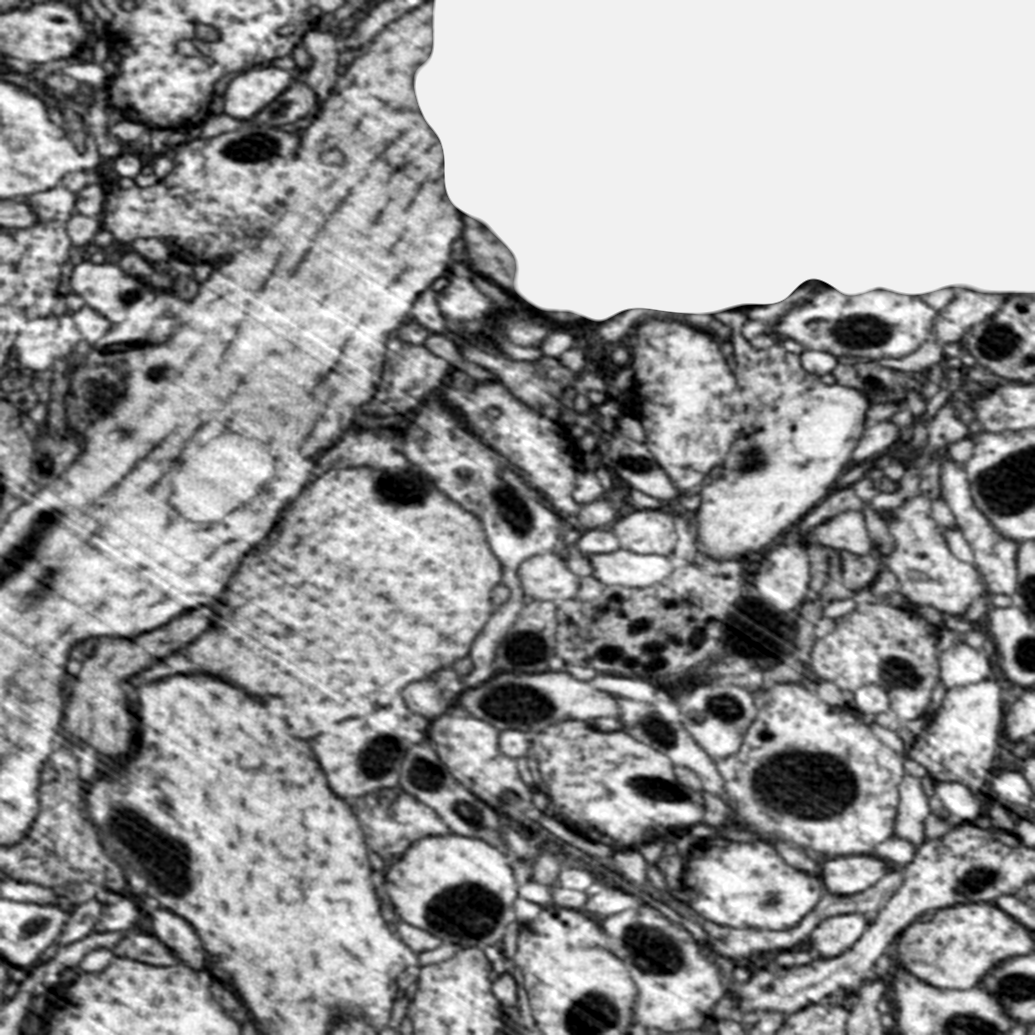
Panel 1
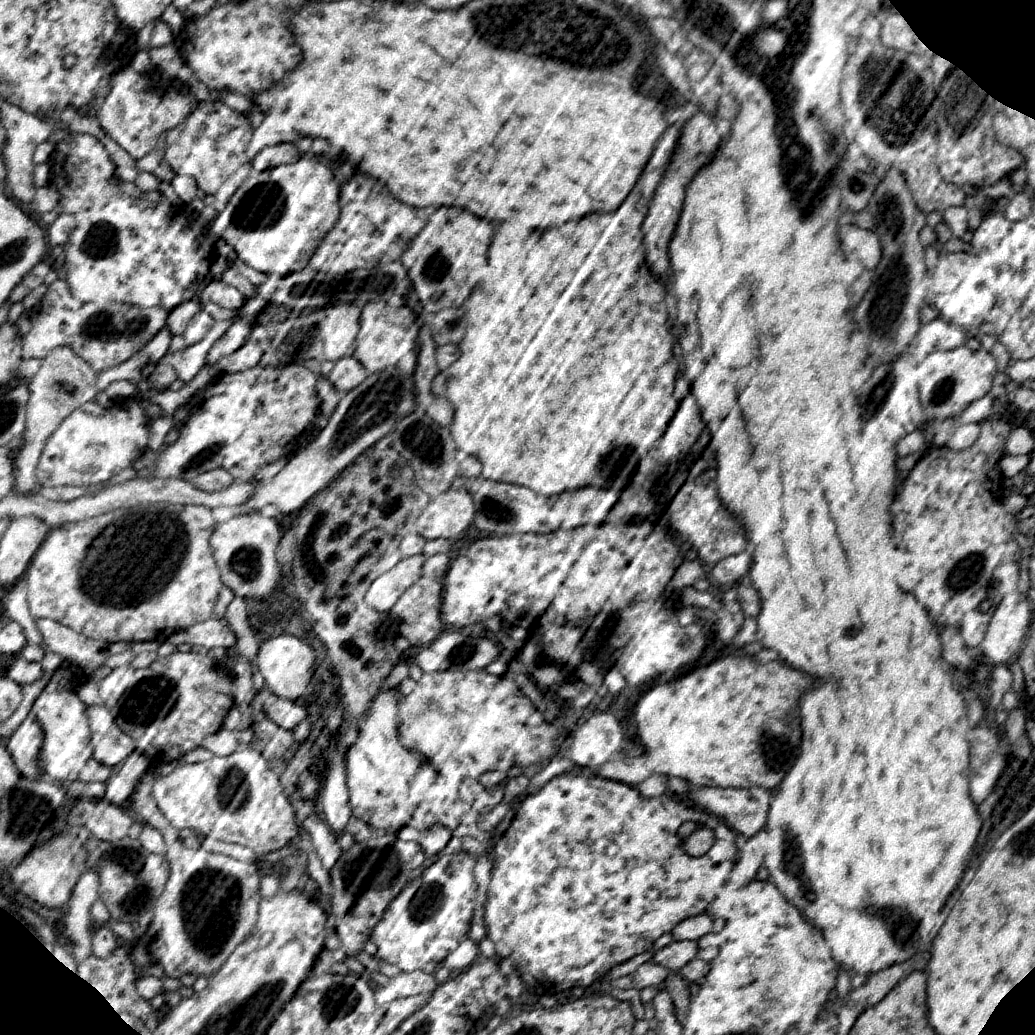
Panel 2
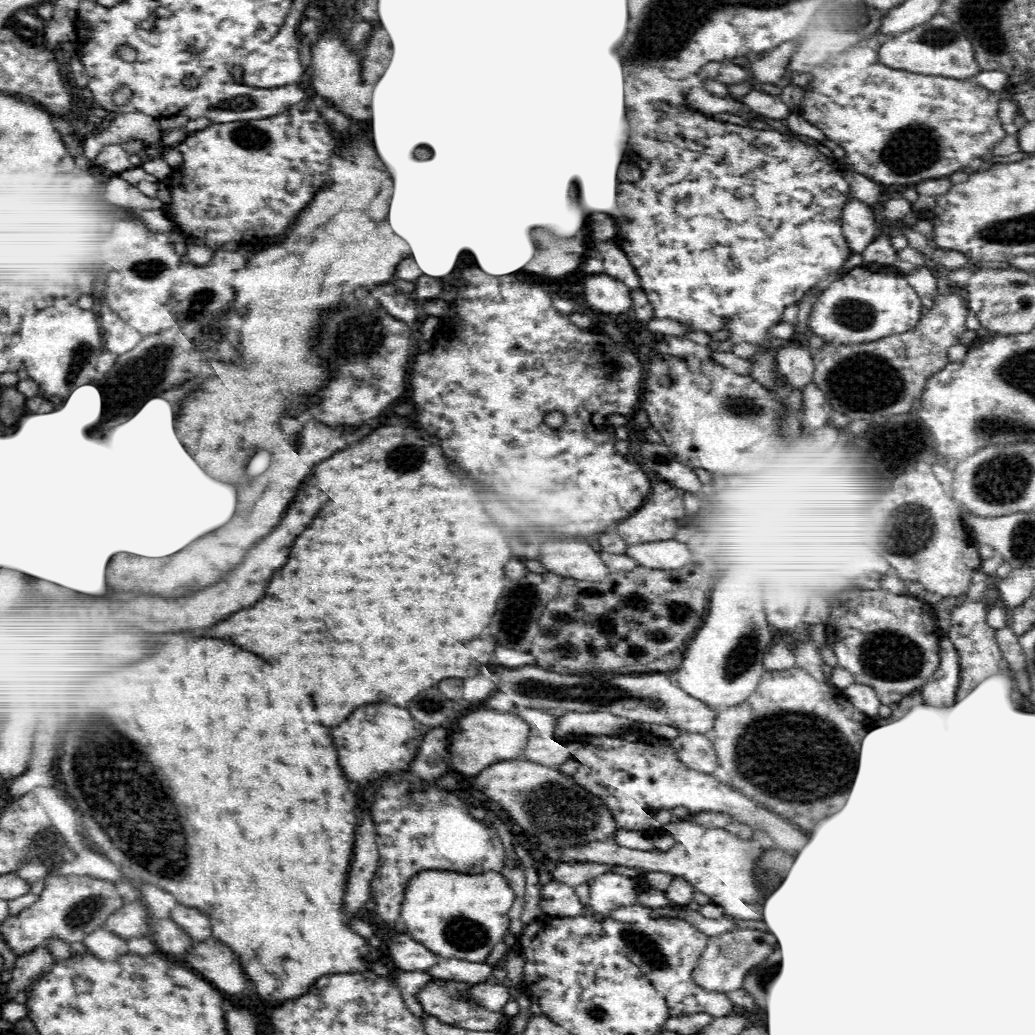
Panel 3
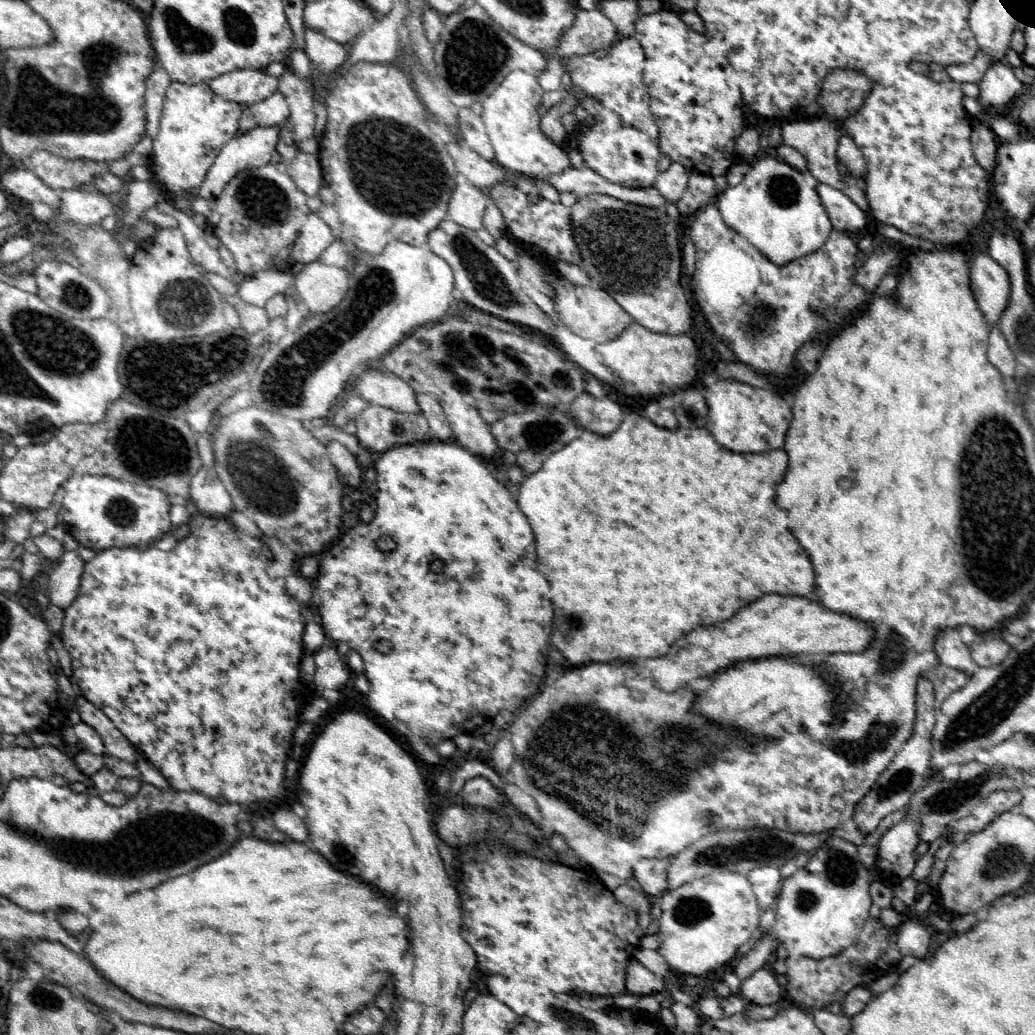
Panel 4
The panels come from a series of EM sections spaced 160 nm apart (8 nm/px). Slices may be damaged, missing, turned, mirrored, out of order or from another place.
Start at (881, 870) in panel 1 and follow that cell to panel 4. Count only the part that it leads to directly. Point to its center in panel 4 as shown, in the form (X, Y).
(341, 17)

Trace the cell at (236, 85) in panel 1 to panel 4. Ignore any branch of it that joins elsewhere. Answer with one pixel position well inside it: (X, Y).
(486, 1022)

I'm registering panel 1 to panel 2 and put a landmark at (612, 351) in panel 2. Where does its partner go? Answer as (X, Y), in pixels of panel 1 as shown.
(331, 559)

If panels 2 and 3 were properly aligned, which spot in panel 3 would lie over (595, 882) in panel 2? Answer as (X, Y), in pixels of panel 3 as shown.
(727, 207)

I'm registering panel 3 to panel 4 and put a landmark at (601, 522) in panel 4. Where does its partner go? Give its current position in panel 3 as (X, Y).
(434, 547)

